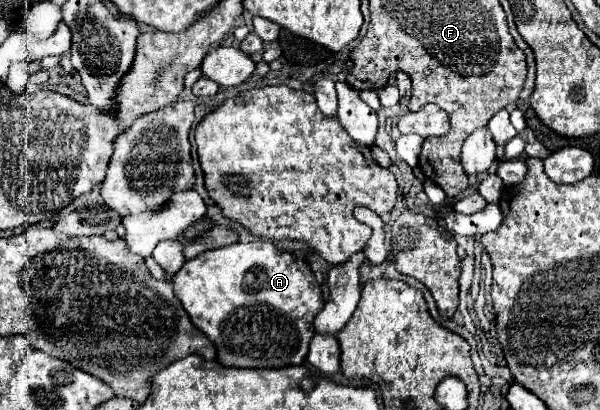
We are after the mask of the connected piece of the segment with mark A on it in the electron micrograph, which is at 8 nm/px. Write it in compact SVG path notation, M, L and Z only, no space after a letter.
M268 240L250 244L238 242L202 252L200 256L184 262L172 278L172 286L194 326L216 344L218 360L224 366L236 368L284 368L302 364L310 336L314 334L312 320L324 304L322 290L314 284L308 264L288 252L280 252Z

